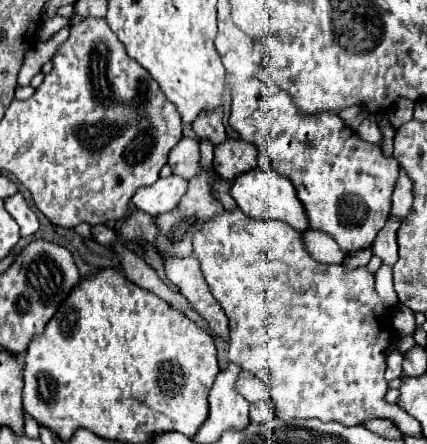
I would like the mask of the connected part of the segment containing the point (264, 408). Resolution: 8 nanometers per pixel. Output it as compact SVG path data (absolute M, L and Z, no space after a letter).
M271 400L251 404L251 420L253 422L263 424L263 422L269 422L271 418L275 418L275 404Z

